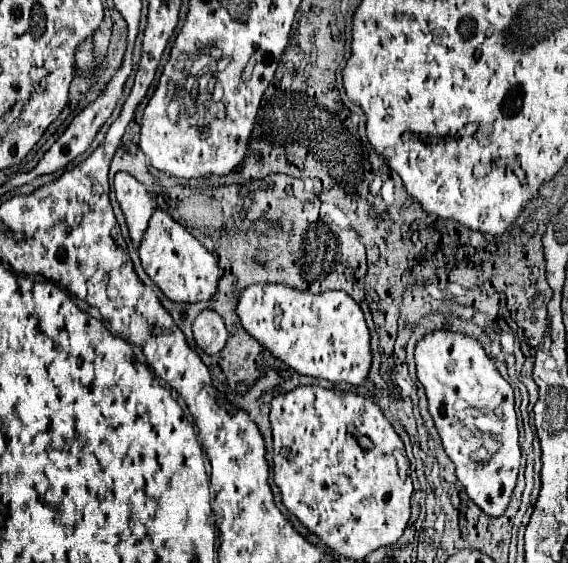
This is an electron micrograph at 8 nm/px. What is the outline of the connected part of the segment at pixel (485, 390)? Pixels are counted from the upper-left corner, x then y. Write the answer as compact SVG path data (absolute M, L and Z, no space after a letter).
M434 332L416 344L416 374L426 388L428 410L434 418L444 450L456 464L456 476L464 484L470 500L480 506L494 508L494 496L512 496L520 466L518 428L514 412L514 390L498 374L494 362L486 356L478 340L458 332Z

